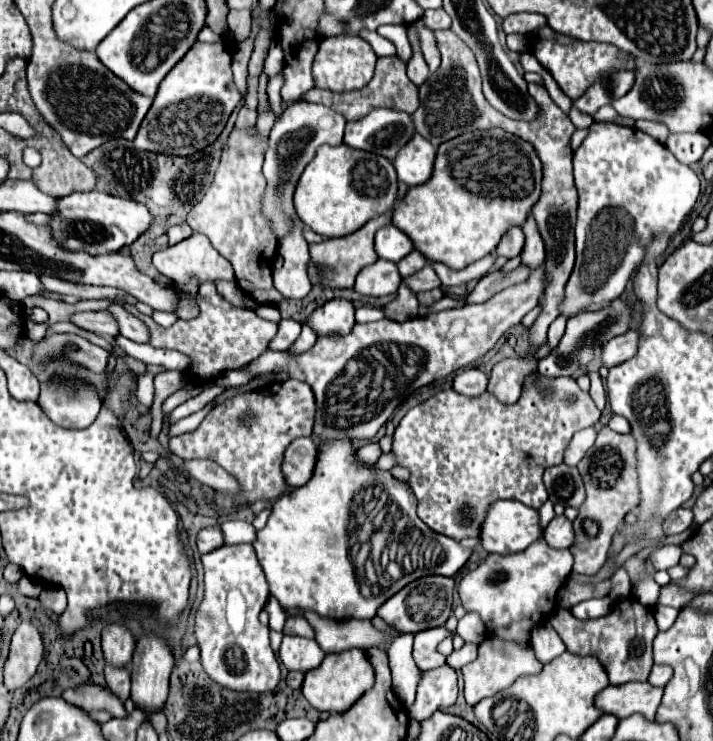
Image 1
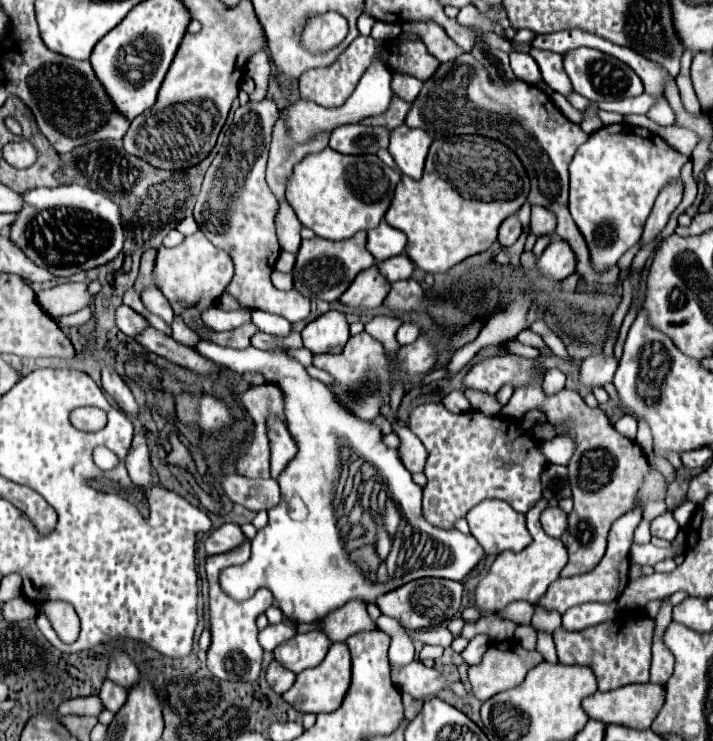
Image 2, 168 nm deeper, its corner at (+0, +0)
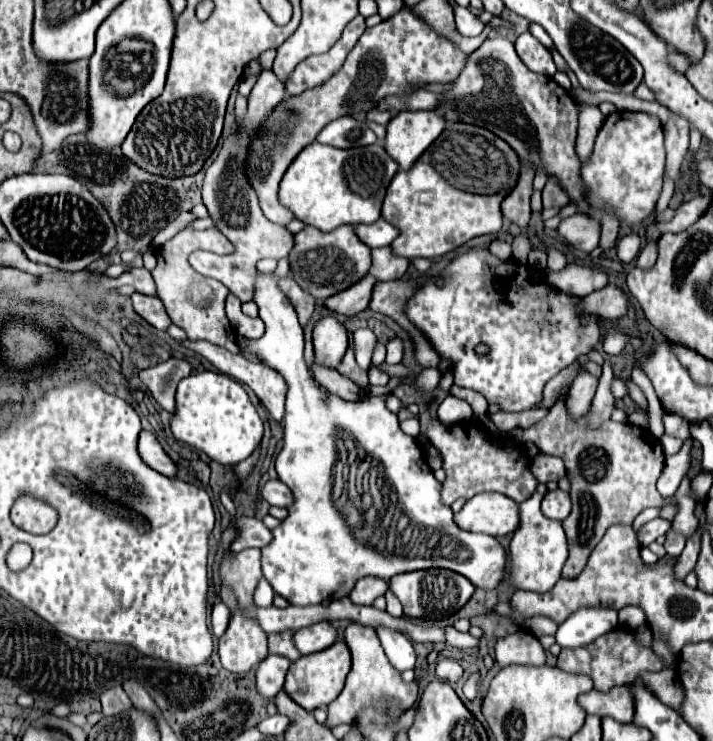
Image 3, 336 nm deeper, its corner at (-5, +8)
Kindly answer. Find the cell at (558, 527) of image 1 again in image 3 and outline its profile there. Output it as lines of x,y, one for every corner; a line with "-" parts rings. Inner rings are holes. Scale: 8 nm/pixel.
557,489
557,491
547,491
541,503
541,511
545,517
553,521
565,521
571,513
571,499
569,493

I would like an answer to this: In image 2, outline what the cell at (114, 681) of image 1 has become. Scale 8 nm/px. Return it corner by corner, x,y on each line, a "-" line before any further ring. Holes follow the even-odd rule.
106,679
104,685
102,685
102,689
100,689
100,695
98,697
100,697
104,709
116,713
124,705
128,693
120,685
114,685
110,679

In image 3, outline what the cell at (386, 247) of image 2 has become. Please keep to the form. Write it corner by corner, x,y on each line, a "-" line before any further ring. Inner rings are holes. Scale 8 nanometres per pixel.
379,219
373,225
355,225
355,231
361,237
361,241
365,245
369,245
371,249
375,249
375,247
387,247
399,235
399,229
393,227
391,223
387,223
385,219

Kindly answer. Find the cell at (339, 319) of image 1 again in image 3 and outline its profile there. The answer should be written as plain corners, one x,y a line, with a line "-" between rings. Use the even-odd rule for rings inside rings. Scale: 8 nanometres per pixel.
333,315
321,317
313,327
315,359
325,367
337,367
349,345
349,331

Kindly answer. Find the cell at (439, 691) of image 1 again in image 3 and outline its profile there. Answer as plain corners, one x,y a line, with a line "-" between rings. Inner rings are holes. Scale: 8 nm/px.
377,629
377,635
381,639
381,645
385,649
385,655
389,657
389,663
397,671
415,669
415,653
411,647
411,639
403,633
391,633
389,629

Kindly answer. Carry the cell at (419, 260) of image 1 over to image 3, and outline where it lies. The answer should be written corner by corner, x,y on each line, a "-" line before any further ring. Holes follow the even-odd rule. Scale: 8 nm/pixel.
381,247
373,249
373,265
369,273
373,273
379,281
391,281
391,279
401,279
409,267
409,259
399,257
393,253
391,247

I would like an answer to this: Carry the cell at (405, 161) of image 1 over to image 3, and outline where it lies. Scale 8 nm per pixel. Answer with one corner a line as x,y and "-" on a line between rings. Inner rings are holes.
435,111
397,113
387,125
385,151
397,159
403,171
411,169
421,153
441,135
445,119

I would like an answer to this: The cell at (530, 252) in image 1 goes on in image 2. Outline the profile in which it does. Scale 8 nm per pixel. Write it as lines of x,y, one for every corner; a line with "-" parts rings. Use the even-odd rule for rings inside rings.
532,207
532,221
530,221
530,229
534,235
552,235
556,229
556,215
550,209

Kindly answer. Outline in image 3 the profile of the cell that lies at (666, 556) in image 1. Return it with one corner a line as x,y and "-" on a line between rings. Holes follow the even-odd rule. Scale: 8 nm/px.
647,508
641,511
641,513
637,515
637,519
633,521
633,529
635,529
635,531
639,531
639,529
641,529
645,523
648,523
649,521
658,517
659,513
659,508

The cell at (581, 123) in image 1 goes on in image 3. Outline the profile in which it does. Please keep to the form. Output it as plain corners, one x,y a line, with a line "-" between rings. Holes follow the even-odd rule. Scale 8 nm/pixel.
531,23
531,27
529,27
529,31
531,31
531,35
535,37
535,39
539,39
549,51
553,51
553,41
551,41
551,37
547,35
547,31
541,27
541,25
537,25
537,23

